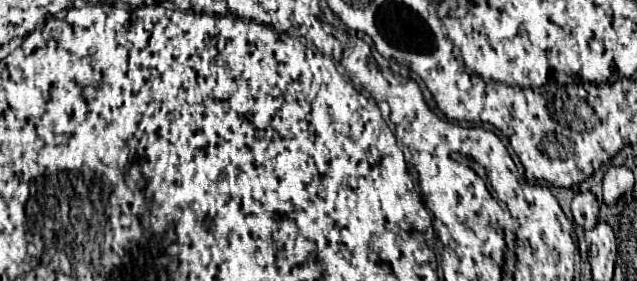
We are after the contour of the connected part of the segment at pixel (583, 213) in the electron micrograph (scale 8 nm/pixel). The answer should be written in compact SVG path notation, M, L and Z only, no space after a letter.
M580 191L572 201L572 215L578 225L592 229L598 221L598 201L592 191Z

